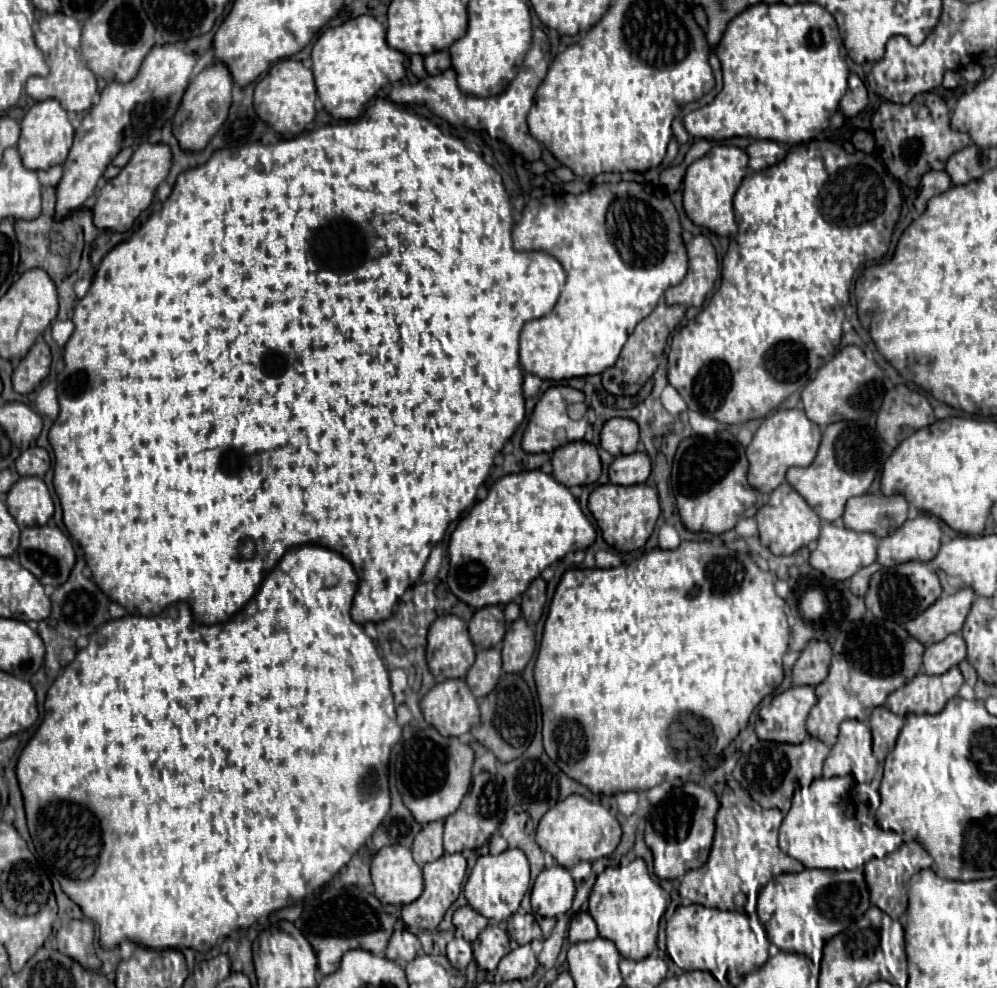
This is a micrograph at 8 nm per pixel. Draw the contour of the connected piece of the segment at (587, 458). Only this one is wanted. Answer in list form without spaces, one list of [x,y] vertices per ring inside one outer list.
[[[583,440],[557,448],[551,456],[551,464],[553,478],[567,488],[593,484],[601,474],[601,460],[597,448]]]

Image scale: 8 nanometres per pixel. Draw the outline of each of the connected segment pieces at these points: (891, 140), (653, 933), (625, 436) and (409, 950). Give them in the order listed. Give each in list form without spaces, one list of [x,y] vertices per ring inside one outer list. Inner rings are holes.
[[[929,92],[915,96],[909,104],[883,102],[871,118],[871,130],[887,170],[911,188],[919,186],[919,180],[925,172],[943,170],[951,154],[971,144],[971,138],[967,134],[951,130],[949,110],[945,102]]]
[[[635,858],[627,866],[605,868],[589,894],[589,914],[593,916],[599,936],[615,942],[621,956],[643,960],[657,948],[659,920],[669,904],[669,894],[651,880],[643,858]]]
[[[611,418],[601,430],[601,448],[611,456],[625,456],[635,452],[639,442],[639,428],[629,418]]]
[[[397,928],[389,940],[385,956],[397,964],[407,964],[417,956],[417,946],[419,940],[415,934],[411,934],[405,928]]]

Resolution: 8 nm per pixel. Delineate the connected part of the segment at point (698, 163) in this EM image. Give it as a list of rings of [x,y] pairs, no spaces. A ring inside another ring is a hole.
[[[713,146],[703,158],[695,160],[683,176],[683,208],[689,216],[689,220],[695,226],[705,226],[719,236],[737,232],[737,224],[735,224],[735,216],[733,216],[733,196],[735,196],[735,190],[739,188],[745,172],[747,172],[747,154],[745,154],[745,150],[735,148],[735,146]]]

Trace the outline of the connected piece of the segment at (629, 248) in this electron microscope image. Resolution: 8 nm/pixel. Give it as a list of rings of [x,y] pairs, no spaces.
[[[615,182],[601,184],[599,188],[591,188],[581,194],[559,194],[551,198],[547,196],[545,200],[535,198],[527,202],[523,218],[513,226],[511,238],[515,250],[543,250],[557,258],[569,280],[565,282],[553,312],[543,318],[529,320],[519,336],[519,362],[523,370],[545,380],[601,374],[605,368],[615,364],[623,344],[627,342],[629,330],[649,316],[661,294],[679,284],[687,274],[687,252],[681,240],[679,214],[669,196],[653,184]]]

